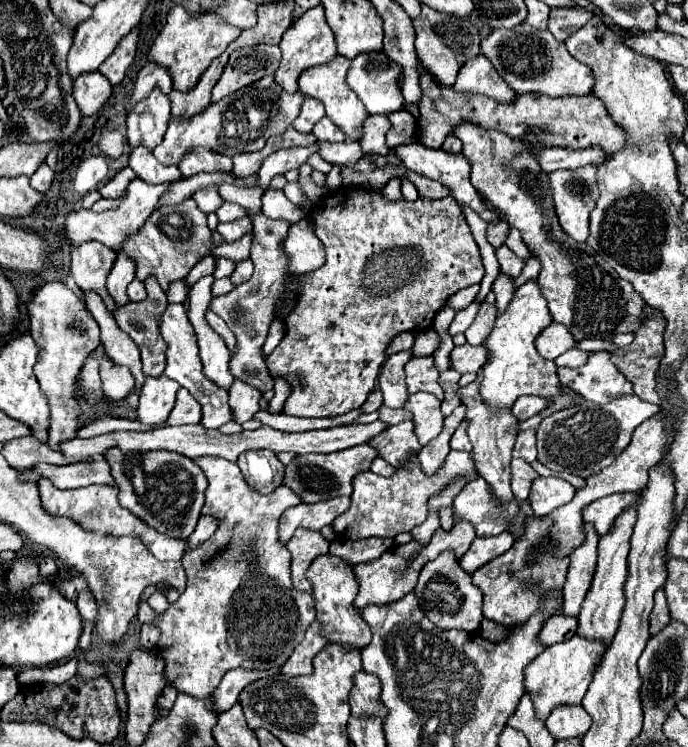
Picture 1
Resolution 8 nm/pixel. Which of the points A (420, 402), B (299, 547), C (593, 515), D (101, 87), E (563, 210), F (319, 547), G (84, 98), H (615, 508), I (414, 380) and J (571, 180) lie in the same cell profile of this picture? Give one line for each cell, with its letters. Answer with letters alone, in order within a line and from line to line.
A
B F
C H
D G
E J
I

